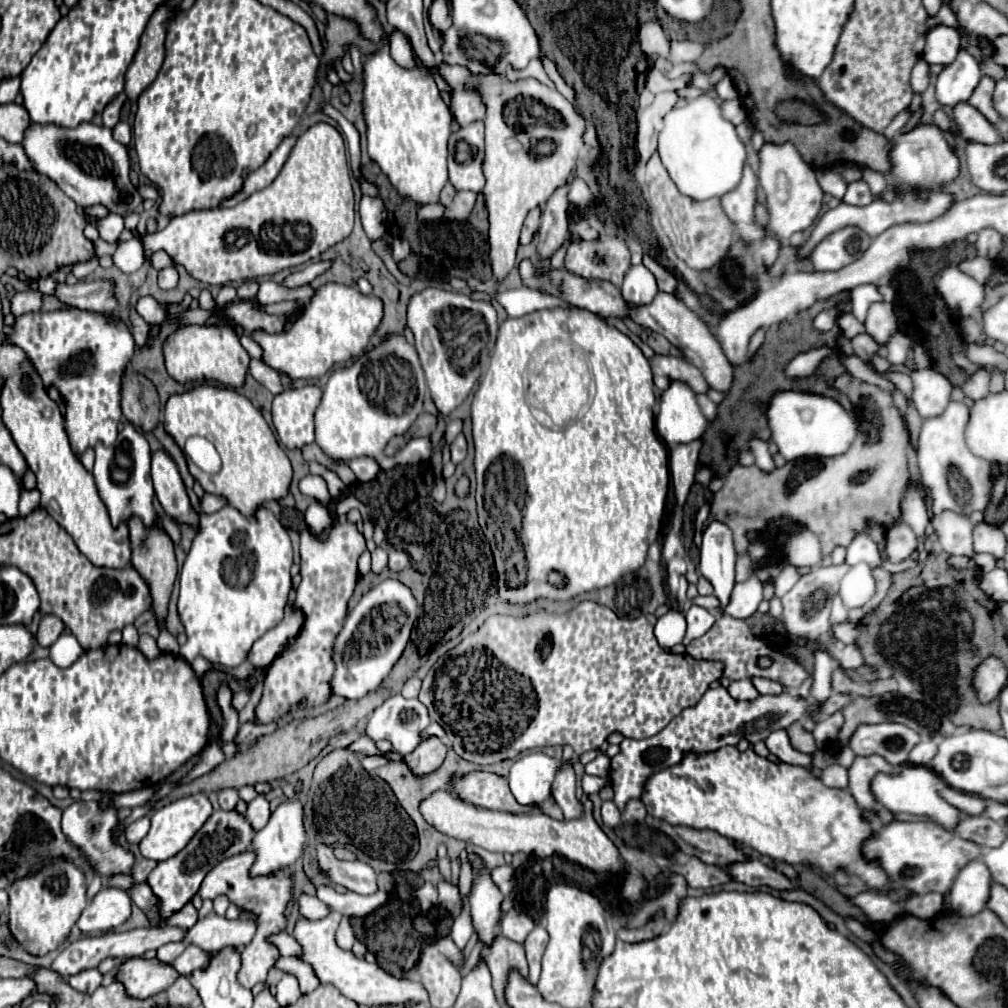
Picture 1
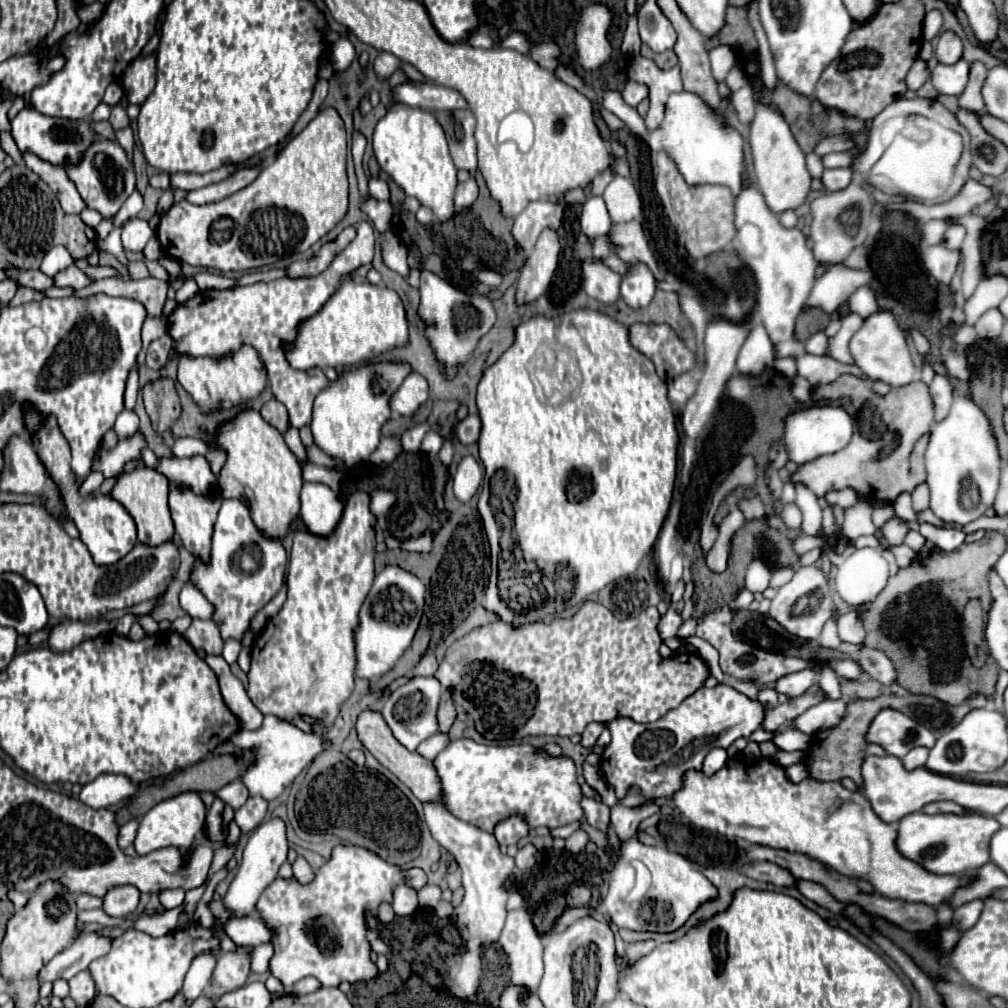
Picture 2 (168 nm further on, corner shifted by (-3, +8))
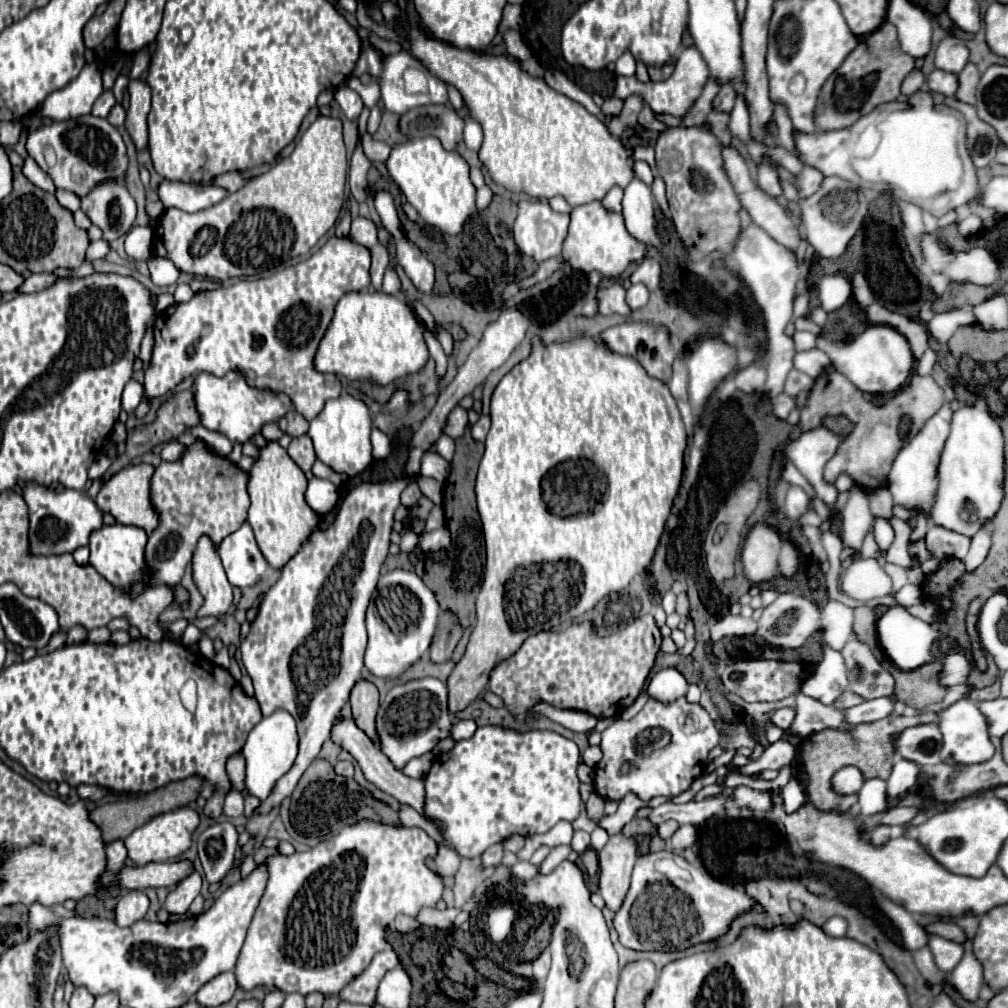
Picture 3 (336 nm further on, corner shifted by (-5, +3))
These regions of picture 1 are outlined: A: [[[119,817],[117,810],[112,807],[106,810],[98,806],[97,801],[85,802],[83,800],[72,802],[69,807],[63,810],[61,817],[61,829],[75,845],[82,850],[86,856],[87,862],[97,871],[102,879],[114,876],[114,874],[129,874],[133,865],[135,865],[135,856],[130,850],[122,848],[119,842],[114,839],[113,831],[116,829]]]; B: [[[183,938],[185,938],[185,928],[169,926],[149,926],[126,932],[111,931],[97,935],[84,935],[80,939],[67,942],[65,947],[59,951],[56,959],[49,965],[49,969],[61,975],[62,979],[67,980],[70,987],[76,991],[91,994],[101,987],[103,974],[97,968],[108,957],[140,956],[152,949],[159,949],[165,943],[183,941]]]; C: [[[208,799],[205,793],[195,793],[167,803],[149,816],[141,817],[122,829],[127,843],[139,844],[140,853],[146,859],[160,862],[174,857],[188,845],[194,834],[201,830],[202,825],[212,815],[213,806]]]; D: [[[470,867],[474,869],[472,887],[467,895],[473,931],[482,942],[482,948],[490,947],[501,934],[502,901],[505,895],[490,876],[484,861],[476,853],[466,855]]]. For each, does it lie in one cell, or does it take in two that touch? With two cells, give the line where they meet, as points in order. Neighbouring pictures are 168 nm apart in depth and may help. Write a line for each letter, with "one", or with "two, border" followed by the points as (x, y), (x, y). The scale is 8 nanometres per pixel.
A: one
B: two, border (96, 968), (80, 970), (66, 979)
C: two, border (150, 815), (149, 828), (139, 843)
D: one

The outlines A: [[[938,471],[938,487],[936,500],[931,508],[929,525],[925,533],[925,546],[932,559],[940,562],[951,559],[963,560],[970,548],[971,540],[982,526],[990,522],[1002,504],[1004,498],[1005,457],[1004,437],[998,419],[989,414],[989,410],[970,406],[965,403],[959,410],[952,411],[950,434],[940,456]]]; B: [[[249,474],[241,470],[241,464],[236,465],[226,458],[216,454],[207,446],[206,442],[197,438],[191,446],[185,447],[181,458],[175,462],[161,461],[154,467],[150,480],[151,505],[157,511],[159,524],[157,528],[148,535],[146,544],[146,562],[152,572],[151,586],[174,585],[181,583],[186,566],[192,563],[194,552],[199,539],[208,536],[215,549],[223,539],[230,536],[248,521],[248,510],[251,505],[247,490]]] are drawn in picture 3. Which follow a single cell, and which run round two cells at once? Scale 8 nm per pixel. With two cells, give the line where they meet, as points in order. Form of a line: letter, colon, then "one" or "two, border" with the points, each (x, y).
A: two, border (931, 524), (941, 525), (946, 529), (957, 531), (971, 538)
B: one

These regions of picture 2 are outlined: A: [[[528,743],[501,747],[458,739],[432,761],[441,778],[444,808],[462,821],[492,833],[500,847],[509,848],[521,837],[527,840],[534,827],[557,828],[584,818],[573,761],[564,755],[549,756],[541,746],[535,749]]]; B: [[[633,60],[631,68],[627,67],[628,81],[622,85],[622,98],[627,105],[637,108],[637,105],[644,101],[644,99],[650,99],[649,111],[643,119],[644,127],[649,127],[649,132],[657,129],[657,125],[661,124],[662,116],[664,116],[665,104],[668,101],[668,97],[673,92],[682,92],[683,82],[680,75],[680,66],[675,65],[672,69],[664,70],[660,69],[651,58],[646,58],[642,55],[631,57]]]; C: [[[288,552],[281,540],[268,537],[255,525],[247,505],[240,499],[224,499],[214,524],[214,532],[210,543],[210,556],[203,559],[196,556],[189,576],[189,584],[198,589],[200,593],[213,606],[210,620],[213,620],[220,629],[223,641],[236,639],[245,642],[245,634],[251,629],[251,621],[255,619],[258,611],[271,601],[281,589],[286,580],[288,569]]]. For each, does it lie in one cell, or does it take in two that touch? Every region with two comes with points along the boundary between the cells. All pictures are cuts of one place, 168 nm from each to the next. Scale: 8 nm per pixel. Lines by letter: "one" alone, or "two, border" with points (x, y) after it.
A: two, border (533, 827), (522, 814), (512, 813), (501, 818), (494, 825), (492, 832)
B: two, border (628, 80), (643, 82), (648, 87), (649, 98)
C: one

